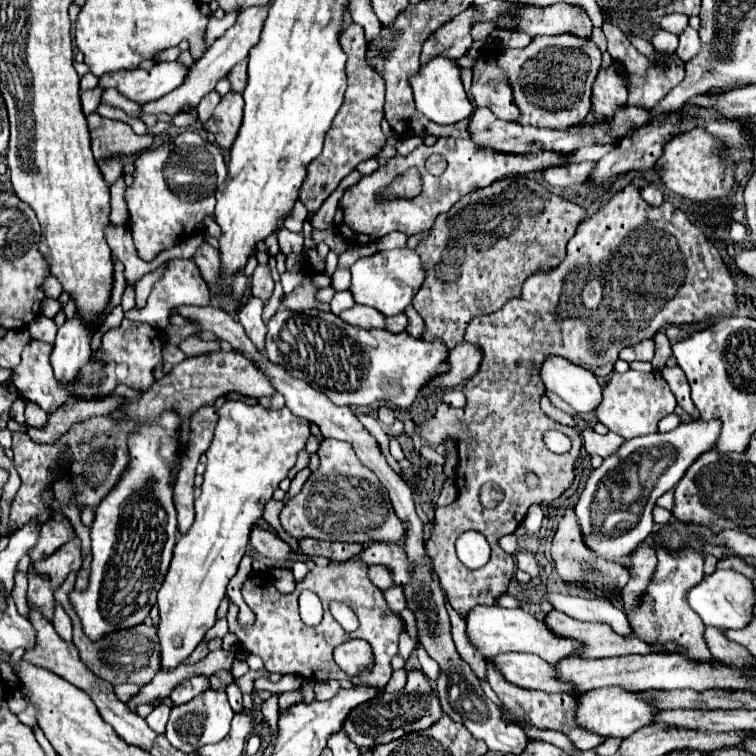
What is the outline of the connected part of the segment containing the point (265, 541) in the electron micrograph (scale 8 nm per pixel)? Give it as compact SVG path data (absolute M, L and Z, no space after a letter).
M254 527L252 529L252 535L250 535L250 545L262 557L270 559L266 563L266 569L268 571L274 571L274 569L288 569L288 571L292 571L292 565L290 565L292 549L274 531L266 531L266 529Z

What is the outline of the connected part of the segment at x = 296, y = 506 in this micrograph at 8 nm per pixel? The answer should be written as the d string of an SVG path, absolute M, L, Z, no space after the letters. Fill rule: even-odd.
M324 439L318 457L320 467L310 473L304 489L292 497L280 513L280 523L288 535L296 539L312 537L316 541L346 541L362 545L404 539L404 523L394 515L390 499L382 497L382 489L386 487L356 457L350 443Z

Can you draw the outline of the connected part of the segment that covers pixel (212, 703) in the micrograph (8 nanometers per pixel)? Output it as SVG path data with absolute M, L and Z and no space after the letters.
M222 687L220 689L208 689L188 703L172 707L170 721L168 721L168 727L166 727L166 737L176 749L186 751L186 753L198 753L198 749L202 745L218 743L220 739L226 737L226 733L230 731L232 717L234 717L234 711L228 703L226 689L222 689Z

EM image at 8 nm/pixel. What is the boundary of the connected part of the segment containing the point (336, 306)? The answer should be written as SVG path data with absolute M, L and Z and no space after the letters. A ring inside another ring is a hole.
M338 291L338 293L332 297L330 305L332 305L332 313L334 313L334 315L338 315L340 311L344 311L344 309L348 309L348 307L354 307L354 301L352 301L350 291Z

